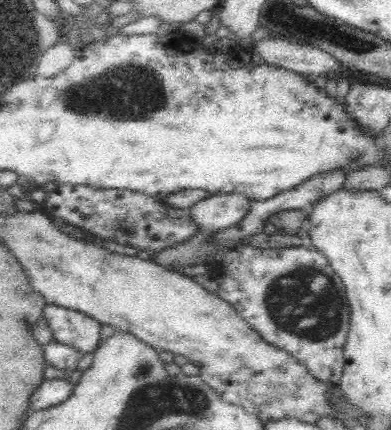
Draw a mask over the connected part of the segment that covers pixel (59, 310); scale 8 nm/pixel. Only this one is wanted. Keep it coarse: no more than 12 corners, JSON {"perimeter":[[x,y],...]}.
{"perimeter":[[55,304],[42,312],[58,343],[91,354],[100,347],[95,318]]}

